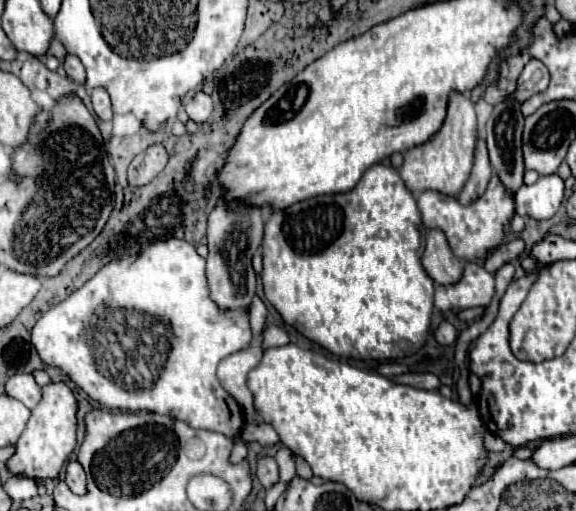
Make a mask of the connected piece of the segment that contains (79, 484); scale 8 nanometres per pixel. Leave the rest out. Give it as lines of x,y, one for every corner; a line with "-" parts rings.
70,461
66,467
66,485
76,495
86,495
86,473
78,461

